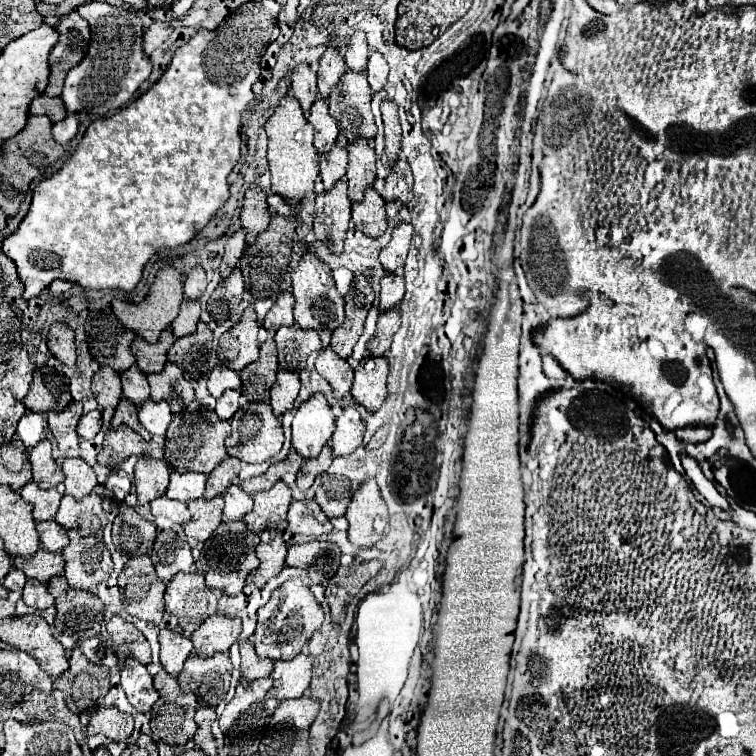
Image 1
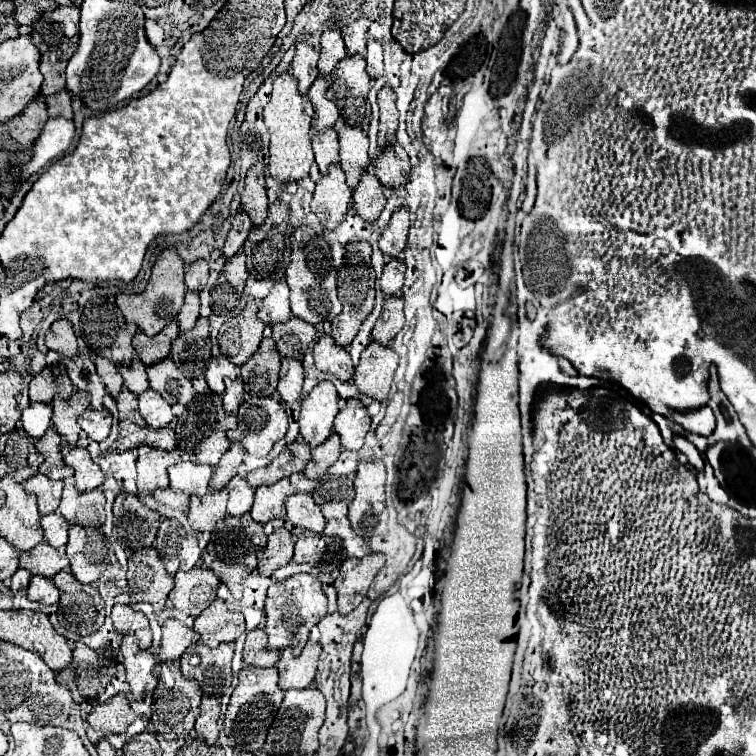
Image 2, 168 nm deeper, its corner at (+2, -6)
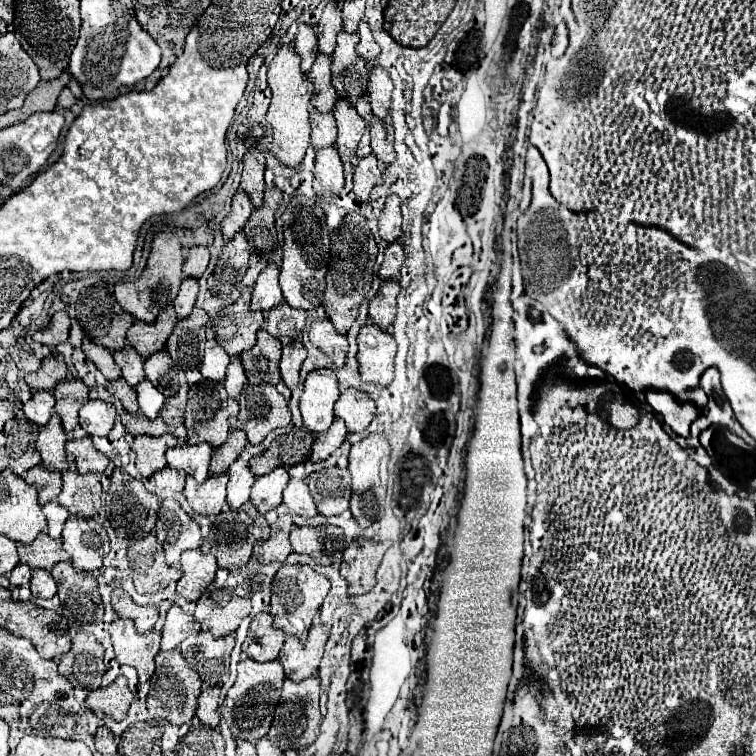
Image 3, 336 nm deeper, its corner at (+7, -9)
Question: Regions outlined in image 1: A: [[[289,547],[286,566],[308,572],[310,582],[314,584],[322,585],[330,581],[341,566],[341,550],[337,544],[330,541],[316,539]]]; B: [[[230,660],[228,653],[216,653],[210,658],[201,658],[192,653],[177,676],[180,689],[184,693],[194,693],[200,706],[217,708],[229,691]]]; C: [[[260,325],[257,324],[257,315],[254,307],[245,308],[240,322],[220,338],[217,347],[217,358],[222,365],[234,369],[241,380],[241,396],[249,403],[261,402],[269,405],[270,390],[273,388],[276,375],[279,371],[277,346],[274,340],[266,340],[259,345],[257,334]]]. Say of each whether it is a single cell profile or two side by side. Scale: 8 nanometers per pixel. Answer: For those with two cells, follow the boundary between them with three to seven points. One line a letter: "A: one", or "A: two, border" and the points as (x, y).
A: one
B: one
C: two, border (259, 345), (257, 359), (236, 372)

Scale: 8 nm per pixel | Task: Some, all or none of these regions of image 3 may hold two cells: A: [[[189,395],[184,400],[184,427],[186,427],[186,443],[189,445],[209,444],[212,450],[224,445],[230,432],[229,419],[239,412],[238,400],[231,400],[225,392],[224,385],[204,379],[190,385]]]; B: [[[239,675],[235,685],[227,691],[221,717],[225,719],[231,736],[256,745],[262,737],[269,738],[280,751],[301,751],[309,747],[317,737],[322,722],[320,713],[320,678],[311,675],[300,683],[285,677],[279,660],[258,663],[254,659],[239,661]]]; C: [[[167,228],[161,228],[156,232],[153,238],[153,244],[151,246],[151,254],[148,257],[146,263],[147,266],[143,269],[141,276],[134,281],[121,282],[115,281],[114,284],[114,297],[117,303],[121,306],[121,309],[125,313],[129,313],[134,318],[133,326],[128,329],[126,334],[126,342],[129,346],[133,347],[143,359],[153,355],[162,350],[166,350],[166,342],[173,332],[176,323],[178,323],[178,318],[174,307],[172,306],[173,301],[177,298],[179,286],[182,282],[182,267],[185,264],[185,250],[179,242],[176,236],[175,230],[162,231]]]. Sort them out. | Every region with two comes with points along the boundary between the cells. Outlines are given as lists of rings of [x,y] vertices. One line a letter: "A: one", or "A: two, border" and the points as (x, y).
A: one
B: two, border (285, 677), (276, 707), (266, 736)
C: two, border (171, 305), (169, 304), (150, 323), (137, 319), (134, 320)

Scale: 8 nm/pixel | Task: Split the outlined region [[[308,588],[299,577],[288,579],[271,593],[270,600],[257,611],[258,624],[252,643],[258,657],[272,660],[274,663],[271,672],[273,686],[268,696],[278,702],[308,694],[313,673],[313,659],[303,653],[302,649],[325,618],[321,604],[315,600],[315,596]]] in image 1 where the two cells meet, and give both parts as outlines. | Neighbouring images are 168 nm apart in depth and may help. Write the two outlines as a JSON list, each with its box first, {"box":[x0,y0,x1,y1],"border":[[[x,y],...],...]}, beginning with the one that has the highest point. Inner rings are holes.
[{"box":[252,577,325,661],"border":[[[299,577],[288,579],[271,593],[271,598],[257,611],[256,632],[252,640],[254,651],[263,659],[288,661],[301,654],[303,646],[324,621],[325,612],[309,587]]]},{"box":[268,652,313,702],"border":[[[301,652],[292,660],[276,660],[271,672],[273,686],[268,696],[281,702],[308,694],[313,673],[313,659]]]}]

